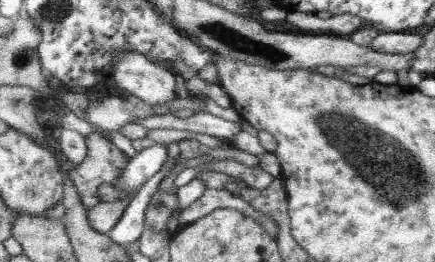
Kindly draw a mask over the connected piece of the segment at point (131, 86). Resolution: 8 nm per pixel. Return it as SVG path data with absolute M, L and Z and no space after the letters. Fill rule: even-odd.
M133 48L119 52L119 58L115 58L113 61L115 64L111 66L111 77L128 94L134 94L140 100L154 106L167 106L175 98L179 97L176 94L176 73L169 67L163 66L161 62L148 60L143 54L133 50Z

